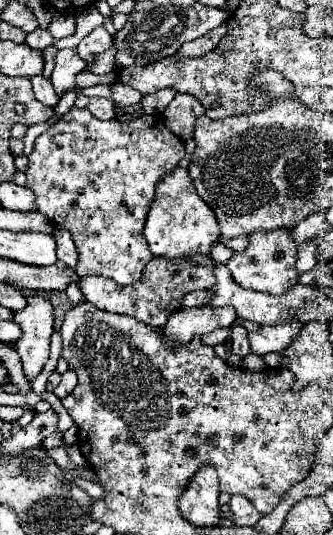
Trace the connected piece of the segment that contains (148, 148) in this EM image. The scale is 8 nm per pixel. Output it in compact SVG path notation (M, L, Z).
M71 107L59 123L51 125L35 141L35 151L29 157L29 169L25 175L27 187L37 197L37 211L47 215L55 225L67 227L73 233L73 241L79 251L79 263L75 267L77 275L101 275L119 285L131 285L141 277L143 267L153 257L143 235L143 227L155 197L157 179L161 179L165 171L173 171L183 157L185 143L165 127L161 115L143 115L131 121L101 121L87 109Z

